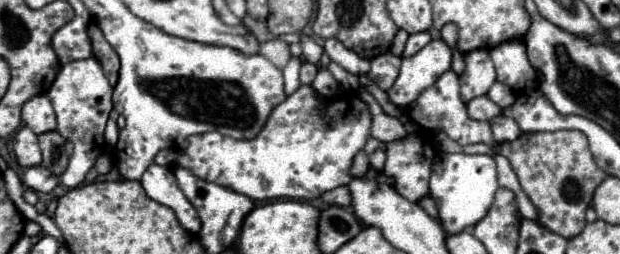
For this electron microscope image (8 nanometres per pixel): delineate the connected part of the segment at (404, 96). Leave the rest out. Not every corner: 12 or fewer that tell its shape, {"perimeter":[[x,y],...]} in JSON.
{"perimeter":[[431,40],[403,58],[387,92],[399,108],[451,68],[453,50]]}

